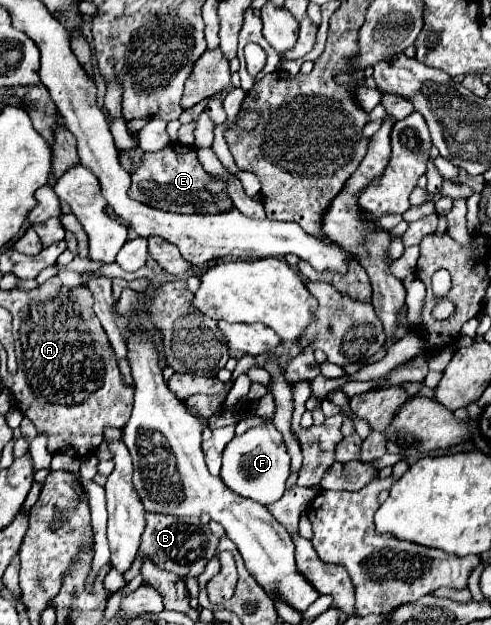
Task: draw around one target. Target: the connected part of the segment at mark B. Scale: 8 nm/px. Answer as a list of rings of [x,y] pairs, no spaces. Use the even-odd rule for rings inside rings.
[[[147,512],[145,520],[147,520],[147,526],[143,532],[141,550],[139,550],[137,562],[131,566],[131,570],[125,572],[127,580],[133,580],[139,574],[143,556],[149,556],[157,566],[161,566],[163,570],[171,570],[177,576],[197,578],[199,574],[203,574],[207,562],[217,554],[219,540],[211,534],[209,526],[205,526],[199,518],[175,518],[175,516],[167,516],[167,514],[149,514]]]

